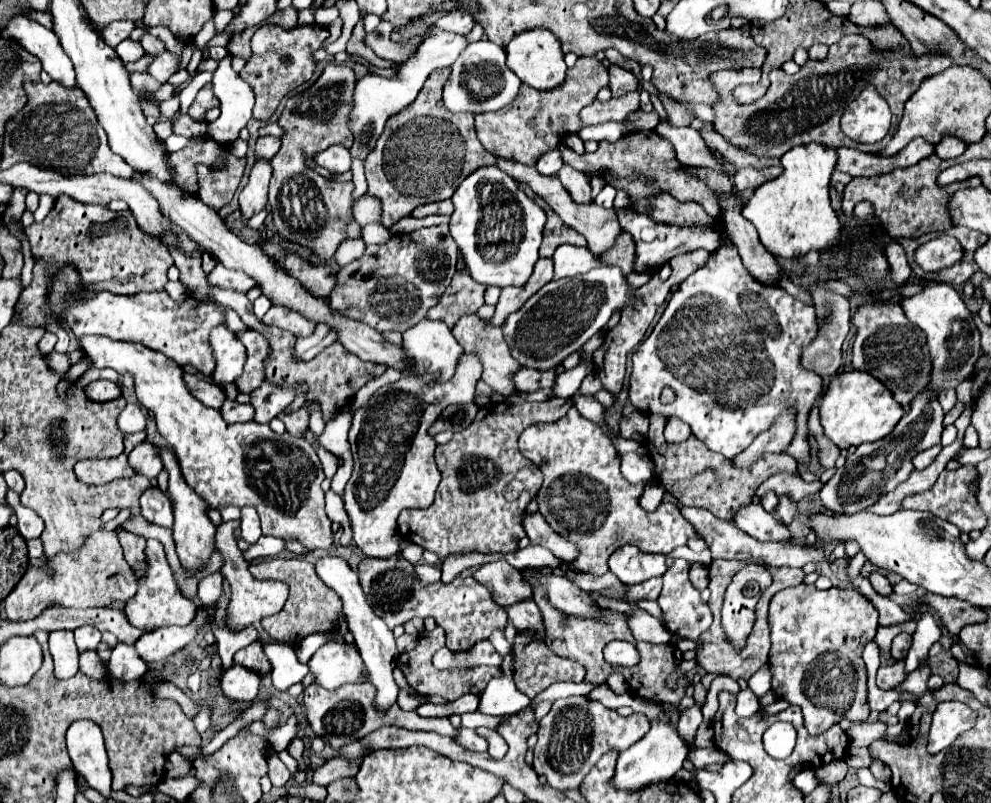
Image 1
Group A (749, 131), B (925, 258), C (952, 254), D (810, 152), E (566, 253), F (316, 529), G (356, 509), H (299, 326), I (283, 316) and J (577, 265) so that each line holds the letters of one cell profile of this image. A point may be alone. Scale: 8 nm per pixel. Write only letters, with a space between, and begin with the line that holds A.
A
B C
D
E J
F
G
H I

